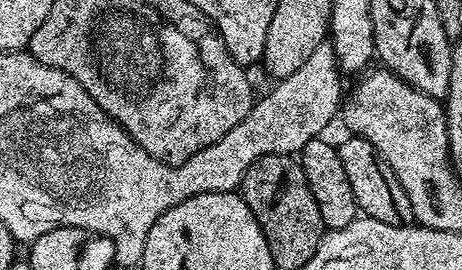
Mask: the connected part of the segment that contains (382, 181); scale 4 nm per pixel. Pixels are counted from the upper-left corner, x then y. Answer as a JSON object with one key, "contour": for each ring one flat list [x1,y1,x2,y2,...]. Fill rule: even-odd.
{"contour":[[354,134,346,137,344,144,338,145,341,163,345,165,345,174,349,177,349,186,353,186,353,198,357,198,357,206,364,216,377,218,377,222,389,222,389,226,405,226,415,223,413,206,409,202,409,194,405,194,405,186,397,182,397,174,393,174,393,166,385,162,385,158,363,136]]}

